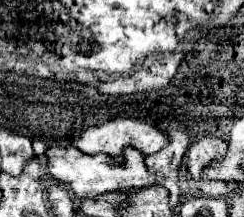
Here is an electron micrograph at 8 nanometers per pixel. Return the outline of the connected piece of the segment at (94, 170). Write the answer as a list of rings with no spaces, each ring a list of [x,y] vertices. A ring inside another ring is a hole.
[[[52,147],[46,151],[48,155],[48,171],[54,179],[68,183],[68,189],[74,193],[74,199],[86,199],[86,197],[96,197],[100,193],[108,191],[126,191],[126,189],[138,189],[138,187],[150,187],[156,183],[154,173],[148,171],[144,163],[144,155],[138,149],[126,147],[122,153],[124,161],[122,163],[112,163],[106,153],[98,155],[86,155],[74,147]]]

